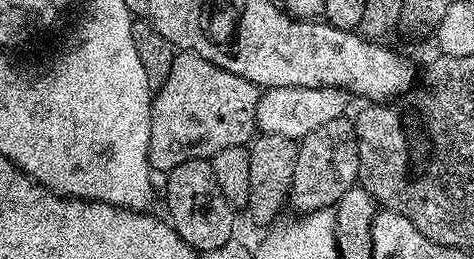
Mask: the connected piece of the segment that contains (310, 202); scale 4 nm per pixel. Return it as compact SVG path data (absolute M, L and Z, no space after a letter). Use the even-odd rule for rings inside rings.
M343 114L324 122L324 126L316 126L303 136L298 144L296 154L296 174L292 178L290 187L289 207L299 208L299 213L319 212L322 208L331 209L345 192L359 183L358 179L358 139L354 129L354 120L349 115Z

